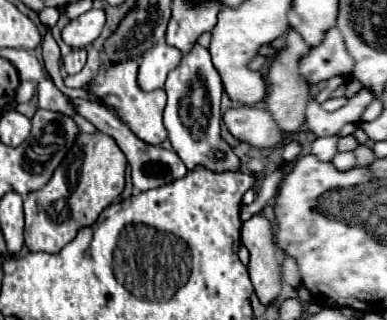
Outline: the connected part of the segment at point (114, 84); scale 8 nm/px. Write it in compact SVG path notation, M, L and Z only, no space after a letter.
M121 60L121 62L109 62L103 66L103 80L101 82L91 82L89 86L85 86L91 94L95 94L107 108L111 106L117 116L121 118L121 122L125 122L129 126L129 130L141 138L143 142L151 144L151 146L159 146L167 134L165 134L165 126L161 122L163 116L163 108L165 108L165 92L163 90L153 90L153 92L143 92L137 86L137 60Z

